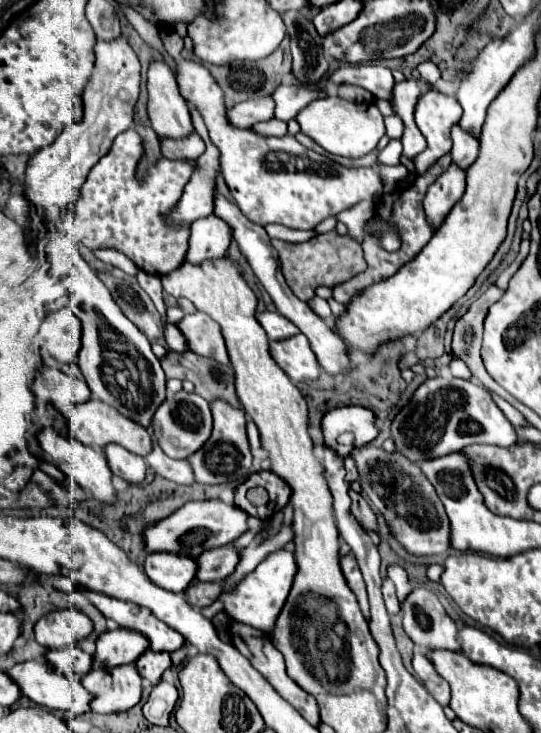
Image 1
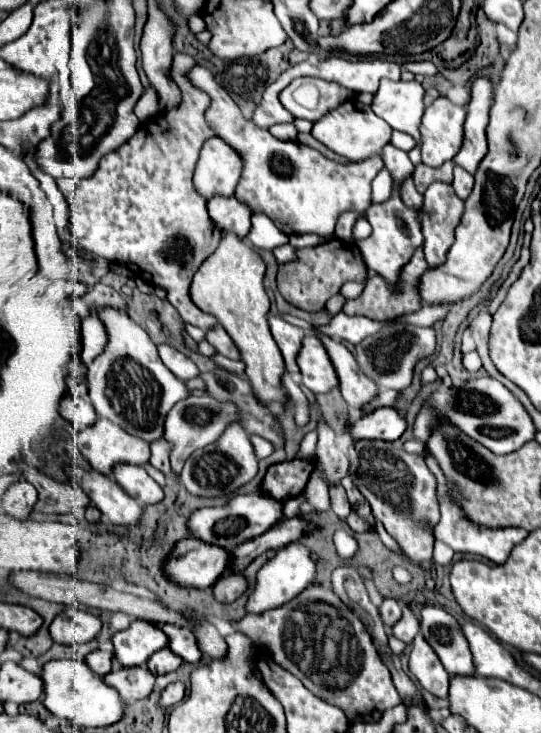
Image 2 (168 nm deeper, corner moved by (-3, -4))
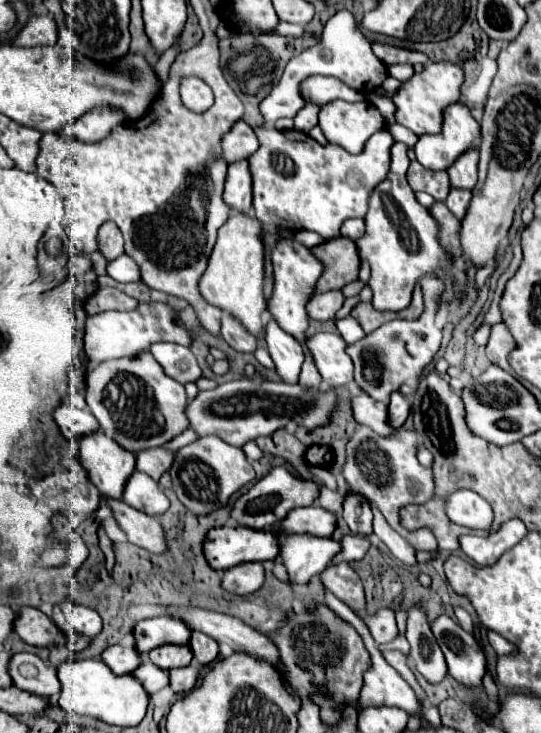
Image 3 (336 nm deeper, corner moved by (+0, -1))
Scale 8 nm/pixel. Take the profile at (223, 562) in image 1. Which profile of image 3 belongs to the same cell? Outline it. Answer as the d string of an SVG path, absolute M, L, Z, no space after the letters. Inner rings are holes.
M310 505L310 507L300 507L298 511L290 511L286 519L282 521L282 533L292 535L292 533L312 533L318 537L330 537L332 531L336 529L336 517L334 513Z

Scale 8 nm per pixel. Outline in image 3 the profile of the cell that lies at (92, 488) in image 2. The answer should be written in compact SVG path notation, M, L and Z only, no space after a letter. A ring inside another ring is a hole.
M110 499L106 503L114 509L116 521L124 529L130 543L134 543L150 553L156 553L156 555L166 553L168 545L166 545L166 537L164 537L164 529L156 517L150 517L142 511L134 511L132 507L126 507L124 501L114 503L114 499Z

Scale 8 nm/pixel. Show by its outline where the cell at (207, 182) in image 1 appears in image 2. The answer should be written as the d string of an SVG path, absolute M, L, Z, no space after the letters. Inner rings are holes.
M209 138L201 148L193 184L205 200L215 196L229 198L235 192L239 174L241 158L237 158L237 152L229 144L221 142L221 138Z

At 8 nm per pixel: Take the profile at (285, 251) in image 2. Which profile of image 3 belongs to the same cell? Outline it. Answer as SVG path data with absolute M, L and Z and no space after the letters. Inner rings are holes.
M278 239L274 249L270 251L270 261L274 267L274 291L268 299L268 311L286 333L290 333L294 339L300 341L300 345L304 349L306 361L302 365L300 383L302 385L320 385L318 369L310 355L310 349L306 347L306 329L308 329L308 321L310 321L306 305L314 297L314 285L320 279L320 275L324 273L324 265L316 259L316 255L306 245L294 241L294 239Z

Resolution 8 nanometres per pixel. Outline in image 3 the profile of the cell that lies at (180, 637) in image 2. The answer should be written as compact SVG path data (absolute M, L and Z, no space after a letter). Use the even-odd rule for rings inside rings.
M194 631L192 639L190 639L190 647L194 651L194 659L200 661L200 665L212 663L220 653L218 643L212 637L208 637L208 635L200 633L200 631Z

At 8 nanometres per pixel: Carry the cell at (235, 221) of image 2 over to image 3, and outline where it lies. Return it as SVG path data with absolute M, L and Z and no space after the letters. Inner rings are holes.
M240 159L230 163L224 199L234 211L250 213L252 207L252 173L248 159Z

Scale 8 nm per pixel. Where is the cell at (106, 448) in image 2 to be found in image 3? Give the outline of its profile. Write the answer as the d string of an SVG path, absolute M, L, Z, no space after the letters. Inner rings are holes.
M96 431L80 439L80 463L104 499L120 499L128 477L134 473L136 455L122 451L118 443Z

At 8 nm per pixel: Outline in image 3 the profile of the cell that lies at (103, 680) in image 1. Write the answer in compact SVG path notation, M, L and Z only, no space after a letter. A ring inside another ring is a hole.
M142 657L142 667L138 667L138 671L134 671L134 675L138 675L142 685L150 693L156 693L156 691L164 689L170 683L168 671L164 671L160 667L154 667L154 663L150 663L148 657Z

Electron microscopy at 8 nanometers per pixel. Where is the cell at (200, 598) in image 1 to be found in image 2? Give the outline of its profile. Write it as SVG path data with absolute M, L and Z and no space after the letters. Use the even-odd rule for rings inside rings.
M227 572L213 584L213 596L217 598L217 602L225 604L225 602L237 600L245 592L245 588L247 588L247 582L243 574Z

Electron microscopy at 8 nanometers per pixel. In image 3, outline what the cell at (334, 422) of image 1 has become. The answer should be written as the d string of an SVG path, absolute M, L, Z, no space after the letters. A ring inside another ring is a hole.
M394 391L394 395L390 397L390 419L394 419L394 427L402 427L408 413L410 413L410 403L408 399L400 393L400 391Z

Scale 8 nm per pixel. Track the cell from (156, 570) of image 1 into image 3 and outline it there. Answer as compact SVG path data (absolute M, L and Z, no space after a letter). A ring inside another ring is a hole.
M216 527L210 531L204 543L204 555L214 569L230 569L236 563L248 561L274 561L280 553L280 541L276 531L254 531L250 527Z

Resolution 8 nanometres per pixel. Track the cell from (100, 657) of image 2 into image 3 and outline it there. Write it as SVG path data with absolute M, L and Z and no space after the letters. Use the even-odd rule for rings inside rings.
M112 645L102 653L102 659L116 675L126 675L132 673L134 669L140 667L142 657L134 647L122 647L122 645Z

